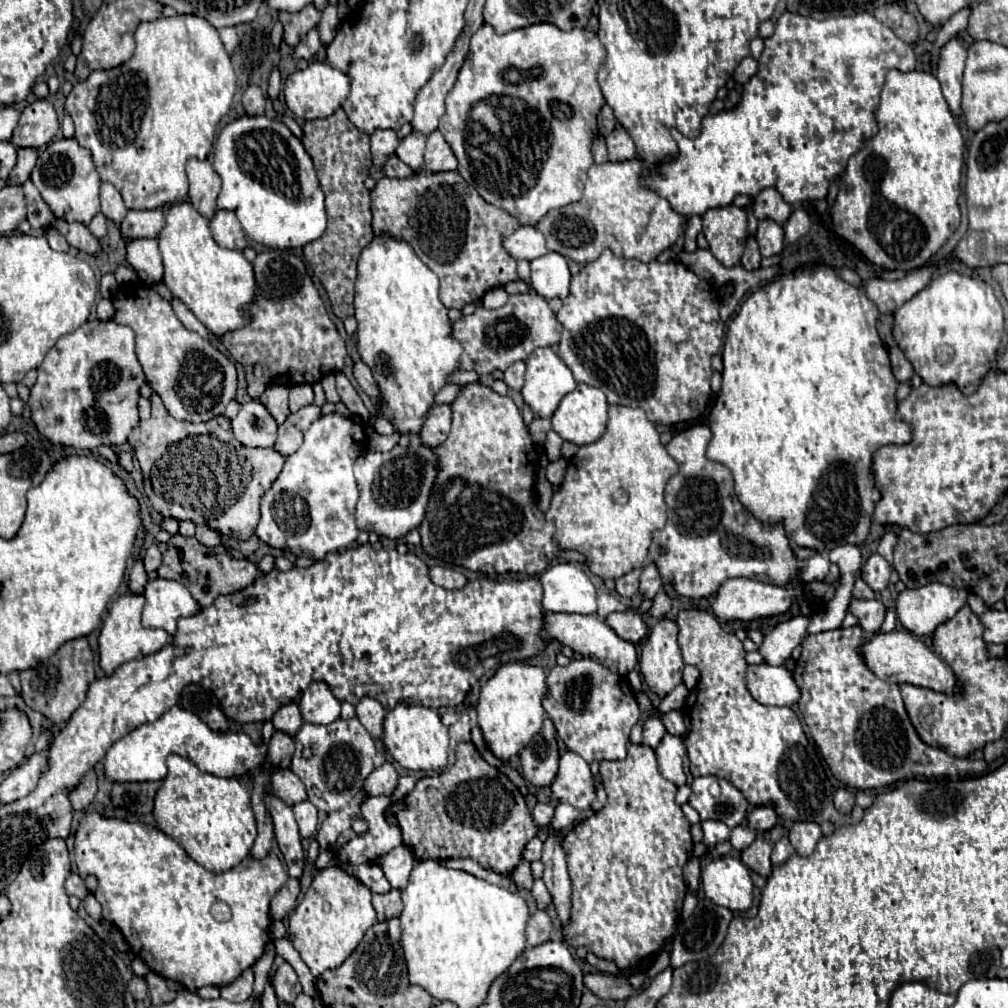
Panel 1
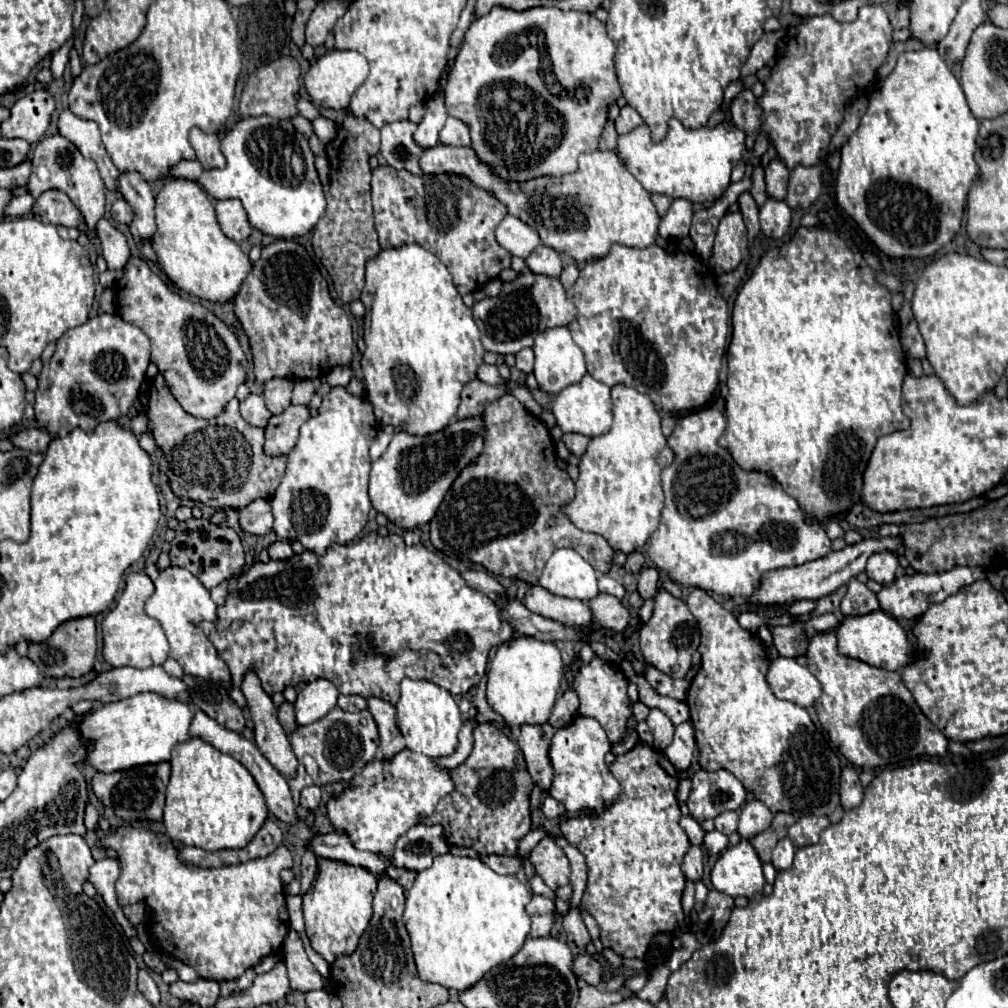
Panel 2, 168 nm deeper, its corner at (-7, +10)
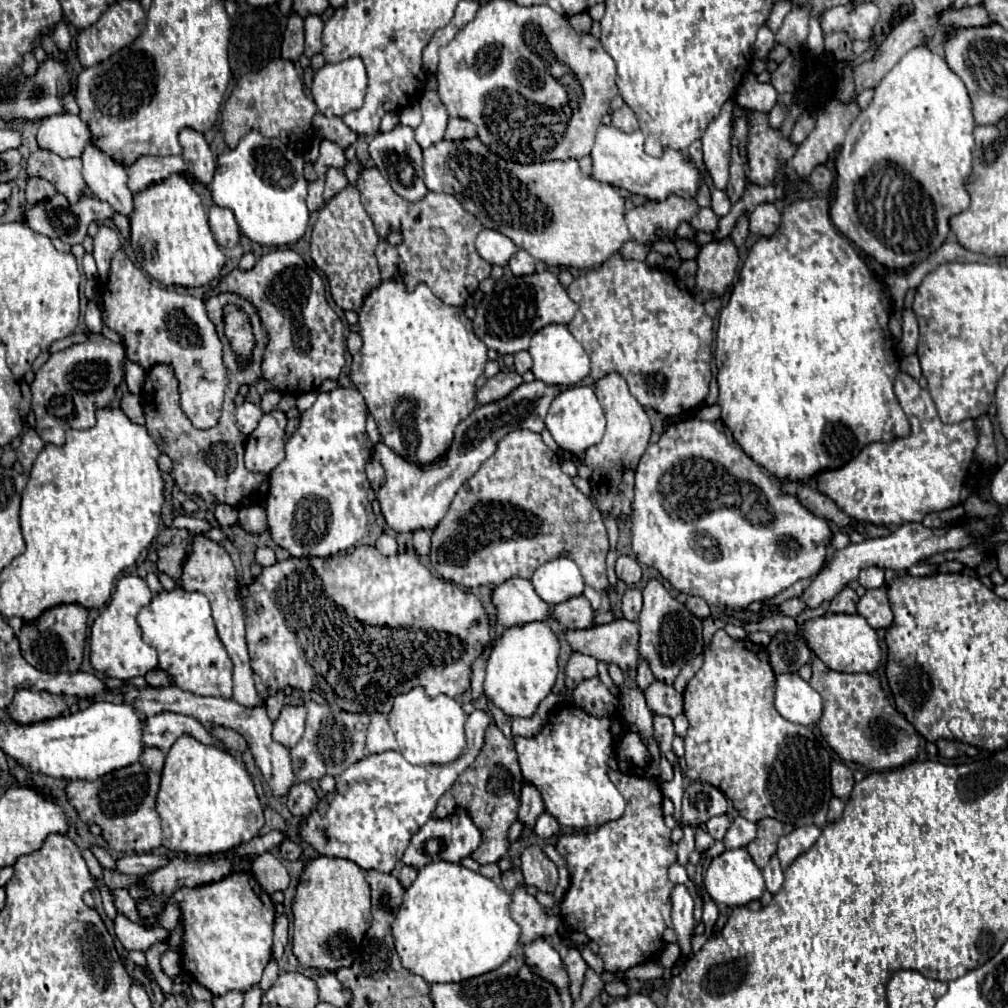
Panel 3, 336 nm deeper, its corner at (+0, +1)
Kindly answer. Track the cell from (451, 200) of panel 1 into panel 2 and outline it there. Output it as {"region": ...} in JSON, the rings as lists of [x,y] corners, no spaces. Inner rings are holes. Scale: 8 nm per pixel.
{"region":[[[377,166],[373,170],[371,180],[371,192],[373,192],[373,208],[375,208],[375,228],[379,234],[381,248],[397,248],[405,244],[419,244],[433,252],[443,264],[447,264],[447,270],[451,272],[455,286],[461,296],[475,292],[477,288],[485,286],[489,280],[497,278],[501,270],[509,268],[511,254],[501,248],[495,240],[495,228],[497,224],[507,216],[507,208],[489,192],[473,186],[467,178],[453,176],[453,174],[425,174],[425,176],[413,176],[411,172],[395,170],[391,166]]]}

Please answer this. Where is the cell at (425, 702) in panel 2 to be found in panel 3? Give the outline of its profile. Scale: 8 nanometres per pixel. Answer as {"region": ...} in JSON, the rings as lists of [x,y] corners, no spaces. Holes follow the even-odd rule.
{"region":[[[422,687],[396,695],[394,707],[388,717],[390,729],[394,731],[396,741],[400,745],[400,753],[412,765],[454,761],[464,751],[464,745],[466,745],[464,721],[466,721],[466,715],[454,699],[444,697],[444,695],[432,699],[424,693]]]}

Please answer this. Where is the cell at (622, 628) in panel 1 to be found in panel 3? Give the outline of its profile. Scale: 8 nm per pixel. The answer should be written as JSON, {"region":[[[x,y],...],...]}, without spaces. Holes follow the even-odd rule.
{"region":[[[584,595],[572,597],[572,601],[564,601],[564,605],[556,605],[552,609],[552,619],[556,619],[564,629],[594,627],[594,611]]]}

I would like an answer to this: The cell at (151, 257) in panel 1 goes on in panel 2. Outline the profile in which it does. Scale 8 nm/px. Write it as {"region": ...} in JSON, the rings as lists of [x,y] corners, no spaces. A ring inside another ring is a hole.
{"region":[[[121,172],[117,180],[117,192],[133,208],[133,222],[129,224],[135,240],[149,240],[155,234],[155,198],[151,184],[139,176],[139,172]]]}

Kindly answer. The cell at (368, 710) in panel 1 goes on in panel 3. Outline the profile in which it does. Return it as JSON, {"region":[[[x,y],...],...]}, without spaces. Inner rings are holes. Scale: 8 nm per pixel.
{"region":[[[382,713],[370,715],[370,727],[368,727],[368,739],[366,747],[370,753],[384,753],[384,751],[396,751],[396,739],[388,725],[388,719]]]}

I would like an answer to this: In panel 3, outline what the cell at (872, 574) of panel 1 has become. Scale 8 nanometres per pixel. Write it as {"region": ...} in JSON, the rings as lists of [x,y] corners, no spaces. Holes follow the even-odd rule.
{"region":[[[880,567],[862,569],[862,571],[860,571],[860,577],[858,577],[858,583],[860,583],[864,589],[884,587],[884,571],[882,571]]]}

